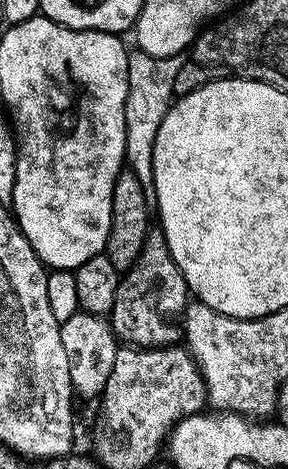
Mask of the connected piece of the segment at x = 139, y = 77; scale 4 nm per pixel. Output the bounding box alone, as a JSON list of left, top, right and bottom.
[123,50,188,210]

